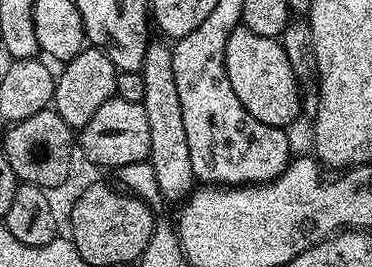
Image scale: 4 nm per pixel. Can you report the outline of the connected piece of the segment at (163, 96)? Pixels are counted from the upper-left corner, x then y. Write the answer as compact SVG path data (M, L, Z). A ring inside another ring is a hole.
M148 41L141 71L145 80L142 104L149 120L149 161L157 176L154 189L165 201L179 204L196 189L197 179L193 172L193 160L189 157L189 139L185 136L185 119L181 117L181 100L177 97L171 46L166 41L158 41Z

